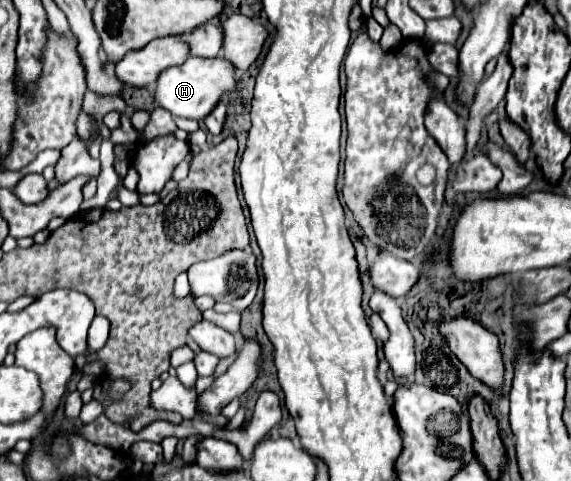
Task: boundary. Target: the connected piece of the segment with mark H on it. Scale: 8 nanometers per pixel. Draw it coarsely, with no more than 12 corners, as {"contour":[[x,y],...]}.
{"contour":[[189,58],[157,78],[155,104],[205,120],[237,94],[225,58]]}

